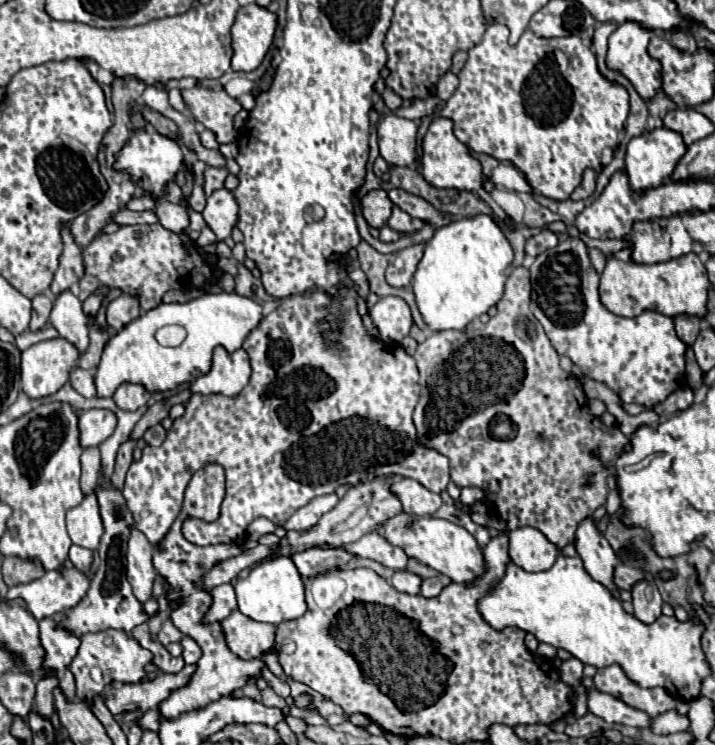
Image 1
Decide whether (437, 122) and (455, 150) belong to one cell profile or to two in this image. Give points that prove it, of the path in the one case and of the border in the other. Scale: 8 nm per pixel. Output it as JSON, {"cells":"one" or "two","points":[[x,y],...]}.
{"cells":"one","points":[[444,141]]}

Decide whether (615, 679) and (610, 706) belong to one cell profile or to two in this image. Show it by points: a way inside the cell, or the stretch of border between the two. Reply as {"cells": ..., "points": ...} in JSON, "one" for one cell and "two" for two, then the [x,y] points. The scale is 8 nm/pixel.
{"cells":"two","points":[[594,688],[608,693],[608,695],[612,695],[616,699],[621,699],[626,705],[630,705],[634,709],[645,711],[653,718]]}

